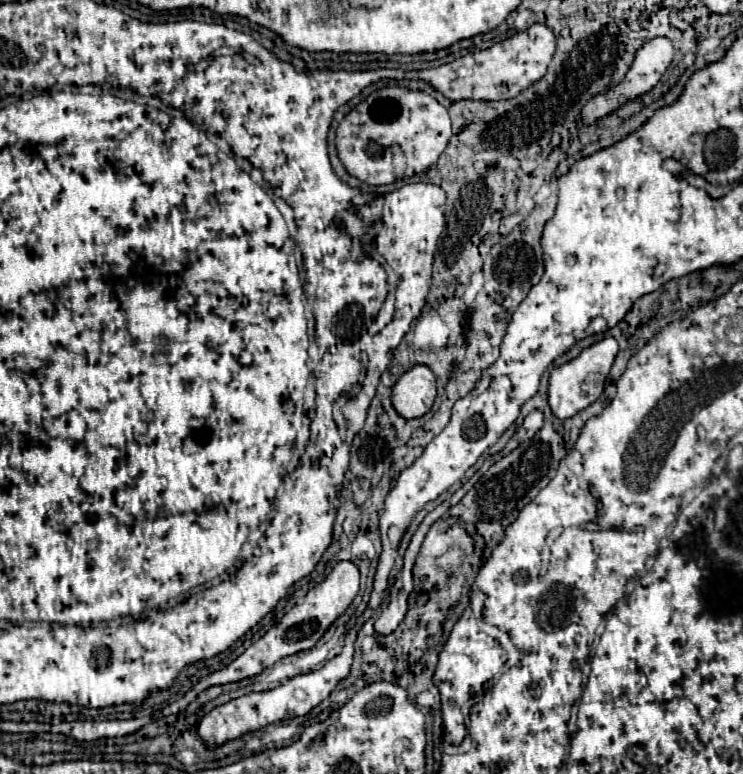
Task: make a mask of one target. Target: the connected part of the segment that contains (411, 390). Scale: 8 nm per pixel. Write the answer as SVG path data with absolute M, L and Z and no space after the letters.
M413 366L393 386L393 408L403 418L421 418L435 402L435 376L427 366Z

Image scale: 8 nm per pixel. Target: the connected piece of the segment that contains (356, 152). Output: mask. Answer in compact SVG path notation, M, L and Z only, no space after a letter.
M385 86L361 100L337 128L337 152L347 172L371 186L409 178L433 166L451 138L447 108L421 90Z

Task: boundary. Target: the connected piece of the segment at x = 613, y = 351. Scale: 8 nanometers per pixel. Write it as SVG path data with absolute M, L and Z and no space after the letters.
M603 338L587 348L581 350L581 354L577 358L573 358L571 362L557 366L551 370L549 376L549 406L553 410L553 414L561 420L575 416L579 410L591 406L601 394L603 394L603 384L605 378L609 374L609 368L615 360L619 352L619 344L615 338Z

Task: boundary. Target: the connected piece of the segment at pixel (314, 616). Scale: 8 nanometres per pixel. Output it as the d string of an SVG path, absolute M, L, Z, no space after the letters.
M339 562L331 574L317 584L313 590L307 592L305 600L297 606L293 606L265 636L261 636L255 644L251 644L237 660L233 660L227 668L205 676L197 686L197 694L201 694L203 690L211 688L211 686L221 686L227 682L239 682L245 678L251 678L259 672L263 672L265 668L273 666L277 660L297 654L301 650L309 650L317 644L317 640L327 632L327 628L347 610L347 606L353 602L353 598L359 592L359 570L353 562Z

